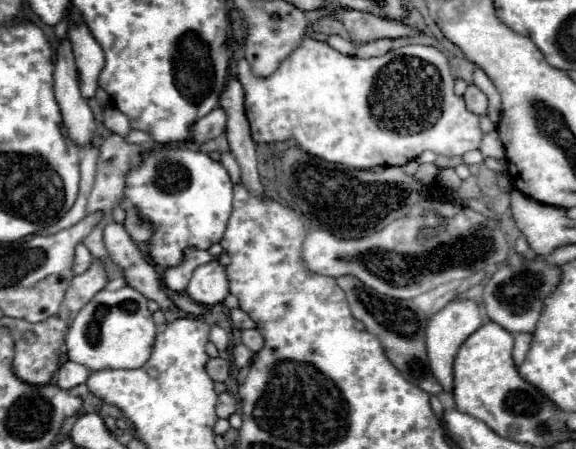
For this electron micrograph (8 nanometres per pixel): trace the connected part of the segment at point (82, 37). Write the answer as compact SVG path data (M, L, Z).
M70 24L68 38L72 40L78 76L80 76L80 92L84 98L92 98L98 88L98 74L104 66L104 54L100 44L94 40L86 24Z

